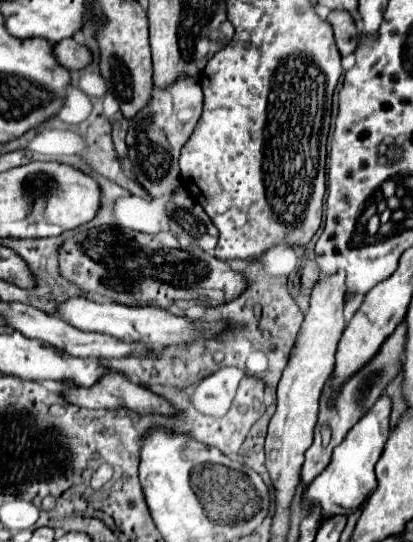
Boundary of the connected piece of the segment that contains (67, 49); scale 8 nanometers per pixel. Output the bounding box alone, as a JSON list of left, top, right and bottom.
[55,38,93,70]

